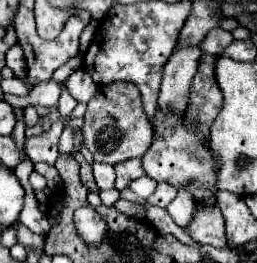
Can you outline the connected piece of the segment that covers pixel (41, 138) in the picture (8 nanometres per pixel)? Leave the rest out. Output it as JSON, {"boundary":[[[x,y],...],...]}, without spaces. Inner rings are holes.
{"boundary":[[[53,122],[49,132],[43,132],[39,136],[27,138],[25,142],[25,154],[31,158],[31,162],[49,162],[53,164],[59,156],[59,136],[63,132],[63,122]]]}

